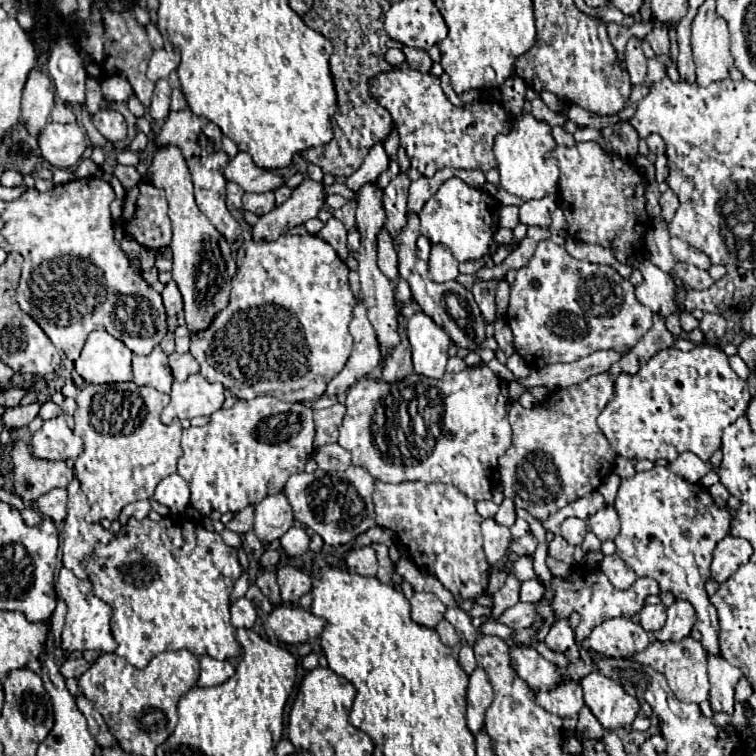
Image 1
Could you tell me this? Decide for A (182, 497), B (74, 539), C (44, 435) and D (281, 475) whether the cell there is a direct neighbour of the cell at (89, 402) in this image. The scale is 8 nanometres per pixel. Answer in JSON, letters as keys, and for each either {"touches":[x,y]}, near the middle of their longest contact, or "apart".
{"A":{"touches":[160,481]},"B":{"touches":[83,492]},"C":{"touches":[82,441]},"D":{"touches":[178,458]}}

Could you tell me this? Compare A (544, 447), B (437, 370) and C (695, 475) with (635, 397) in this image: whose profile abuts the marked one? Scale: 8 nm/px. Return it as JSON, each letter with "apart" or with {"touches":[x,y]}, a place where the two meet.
{"A":{"touches":[600,414]},"B":"apart","C":{"touches":[692,453]}}

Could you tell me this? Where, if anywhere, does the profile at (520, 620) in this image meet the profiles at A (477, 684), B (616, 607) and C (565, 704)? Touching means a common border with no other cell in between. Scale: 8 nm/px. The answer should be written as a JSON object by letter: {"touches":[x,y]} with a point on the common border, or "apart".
{"A":"apart","B":{"touches":[536,615]},"C":"apart"}

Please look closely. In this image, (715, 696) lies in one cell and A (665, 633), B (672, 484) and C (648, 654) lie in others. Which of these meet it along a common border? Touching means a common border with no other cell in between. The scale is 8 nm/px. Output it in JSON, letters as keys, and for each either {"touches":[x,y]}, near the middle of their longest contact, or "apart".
{"A":"apart","B":{"touches":[712,653]},"C":{"touches":[707,675]}}

